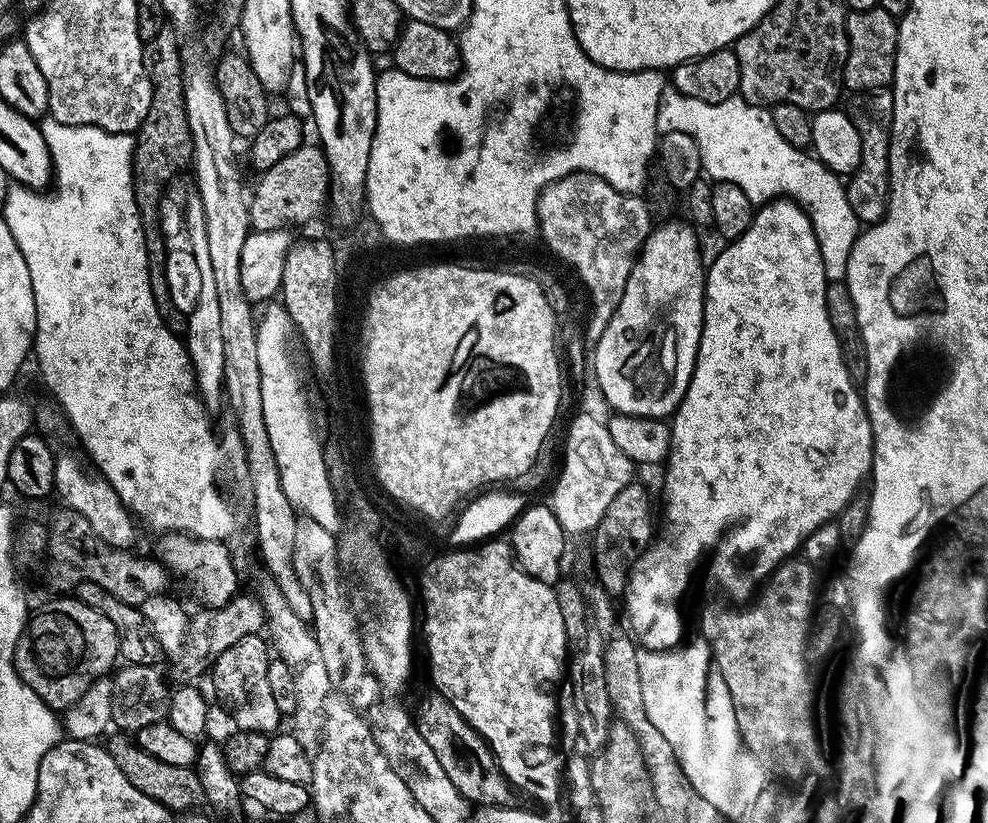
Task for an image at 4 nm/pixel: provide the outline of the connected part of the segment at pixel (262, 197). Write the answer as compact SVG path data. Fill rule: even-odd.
M315 143L301 144L294 154L286 154L270 170L259 173L256 189L248 200L248 223L253 232L278 232L287 224L308 224L328 204L328 163L324 149Z

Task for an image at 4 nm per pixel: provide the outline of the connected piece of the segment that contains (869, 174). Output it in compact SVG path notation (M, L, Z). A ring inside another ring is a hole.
M891 91L858 92L846 105L848 116L858 126L858 138L862 138L862 158L858 170L854 170L846 180L846 191L850 210L854 210L861 225L876 224L888 209L890 190L890 134L892 133L892 107L894 98Z

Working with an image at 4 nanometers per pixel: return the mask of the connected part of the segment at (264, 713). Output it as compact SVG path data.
M263 635L247 636L234 642L230 650L225 650L210 669L210 677L216 683L216 692L225 710L232 715L236 723L233 725L241 732L254 730L272 734L281 727L279 724L282 723L282 717L278 705L274 703L268 677L269 648L269 641Z

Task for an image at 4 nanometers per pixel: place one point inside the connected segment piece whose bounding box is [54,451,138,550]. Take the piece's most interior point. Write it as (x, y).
(97, 501)

